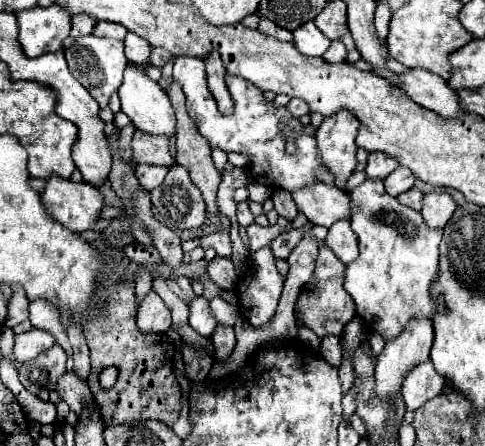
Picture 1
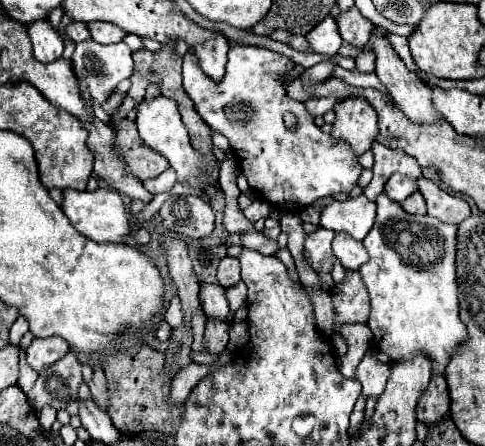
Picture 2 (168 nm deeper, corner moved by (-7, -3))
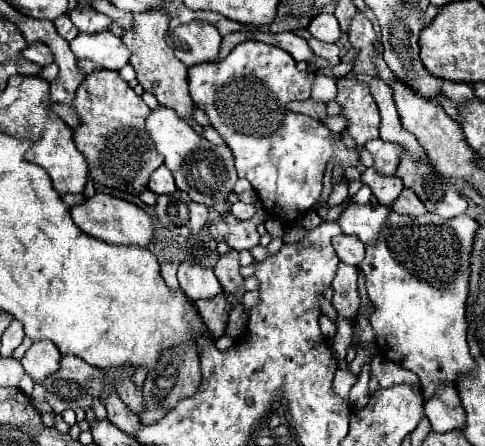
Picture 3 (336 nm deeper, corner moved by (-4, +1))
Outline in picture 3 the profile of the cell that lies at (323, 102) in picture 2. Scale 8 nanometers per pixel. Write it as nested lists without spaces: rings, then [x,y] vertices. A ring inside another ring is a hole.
[[[316,76],[312,84],[312,98],[320,102],[330,102],[336,98],[336,80],[328,76]]]

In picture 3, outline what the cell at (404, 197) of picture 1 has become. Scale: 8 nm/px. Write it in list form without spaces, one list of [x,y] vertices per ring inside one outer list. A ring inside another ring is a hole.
[[[404,188],[402,190],[402,194],[394,200],[394,204],[392,204],[392,210],[394,212],[398,212],[398,214],[406,214],[406,216],[422,216],[422,214],[426,214],[426,210],[424,210],[424,204],[418,200],[418,196],[412,192],[412,190],[408,190],[408,188]]]

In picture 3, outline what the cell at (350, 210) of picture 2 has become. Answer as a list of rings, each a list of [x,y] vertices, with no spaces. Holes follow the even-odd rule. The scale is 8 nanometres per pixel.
[[[350,202],[348,208],[340,214],[338,222],[344,234],[356,234],[364,244],[372,244],[380,236],[380,230],[384,228],[384,222],[388,220],[390,212],[392,210],[382,204],[358,206]]]

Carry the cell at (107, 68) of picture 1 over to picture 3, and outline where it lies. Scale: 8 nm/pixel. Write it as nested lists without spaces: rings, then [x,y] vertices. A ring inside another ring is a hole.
[[[110,30],[100,34],[78,34],[70,42],[70,48],[78,58],[88,58],[98,64],[98,68],[106,70],[120,70],[128,64],[130,56],[130,50]]]

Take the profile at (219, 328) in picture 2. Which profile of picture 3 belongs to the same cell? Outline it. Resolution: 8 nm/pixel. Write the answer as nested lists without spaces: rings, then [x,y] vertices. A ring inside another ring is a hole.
[[[218,294],[216,298],[210,298],[210,300],[200,300],[200,302],[194,302],[200,316],[204,318],[204,324],[206,328],[210,330],[210,334],[214,338],[220,338],[226,330],[226,320],[228,320],[228,314],[232,310],[232,304],[226,300],[226,294]]]

